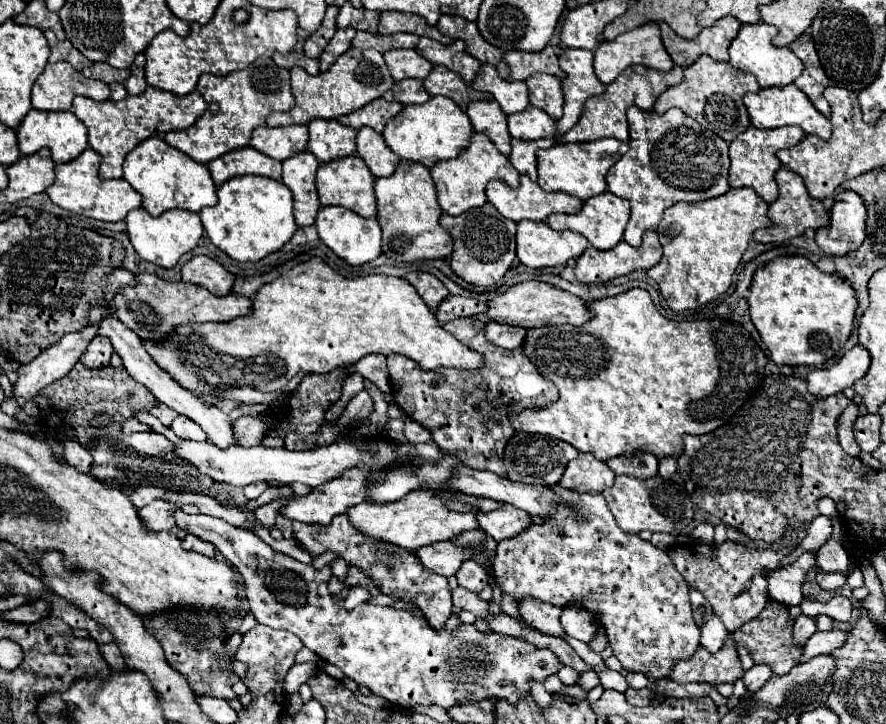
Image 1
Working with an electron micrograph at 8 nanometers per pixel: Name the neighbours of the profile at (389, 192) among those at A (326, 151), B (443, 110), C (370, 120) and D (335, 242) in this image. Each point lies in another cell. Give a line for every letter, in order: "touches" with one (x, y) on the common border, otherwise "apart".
A: apart
B: touches (415, 162)
C: apart
D: touches (381, 234)

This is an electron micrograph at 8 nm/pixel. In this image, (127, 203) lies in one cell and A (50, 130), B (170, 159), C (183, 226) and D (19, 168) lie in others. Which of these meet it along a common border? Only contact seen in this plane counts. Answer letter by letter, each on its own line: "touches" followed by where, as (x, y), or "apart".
A: touches (73, 159)
B: touches (134, 189)
C: touches (132, 210)
D: touches (54, 178)

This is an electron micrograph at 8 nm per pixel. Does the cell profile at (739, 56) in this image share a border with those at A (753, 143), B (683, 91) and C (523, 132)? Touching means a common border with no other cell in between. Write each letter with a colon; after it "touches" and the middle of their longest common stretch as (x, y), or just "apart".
A: apart
B: touches (746, 72)
C: apart

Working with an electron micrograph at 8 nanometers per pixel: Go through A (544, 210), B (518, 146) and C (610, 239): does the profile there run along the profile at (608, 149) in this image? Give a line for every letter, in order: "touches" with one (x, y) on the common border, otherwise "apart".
A: touches (559, 191)
B: touches (536, 158)
C: touches (595, 195)

